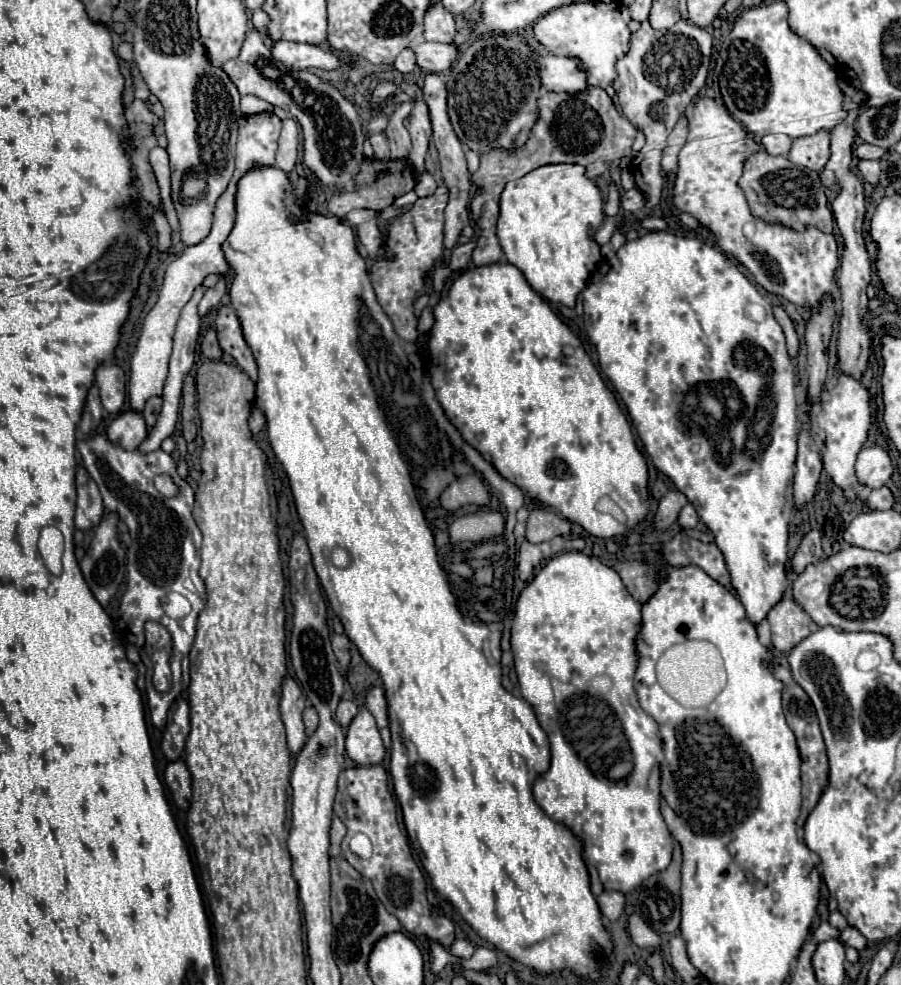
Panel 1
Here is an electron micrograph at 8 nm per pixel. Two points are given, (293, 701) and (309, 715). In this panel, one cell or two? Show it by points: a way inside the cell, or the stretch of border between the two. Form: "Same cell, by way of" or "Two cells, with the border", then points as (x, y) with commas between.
Two cells, with the border (308, 704), (302, 714), (302, 720), (305, 726), (305, 733), (306, 736), (308, 736)

